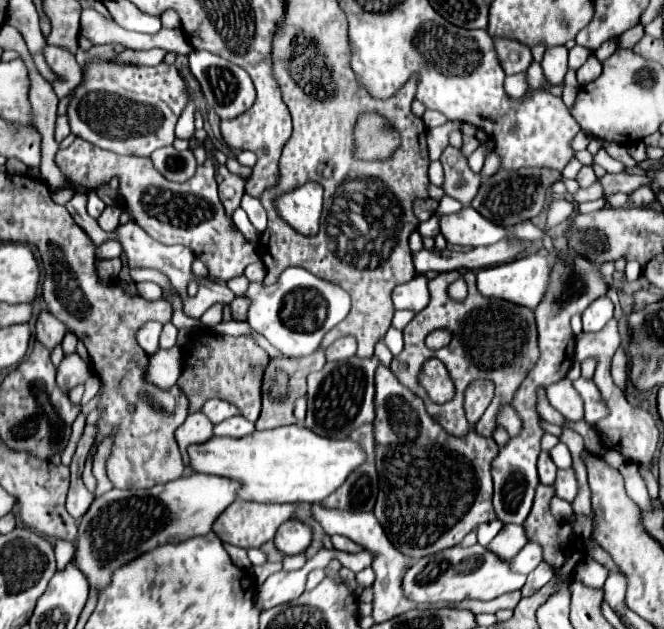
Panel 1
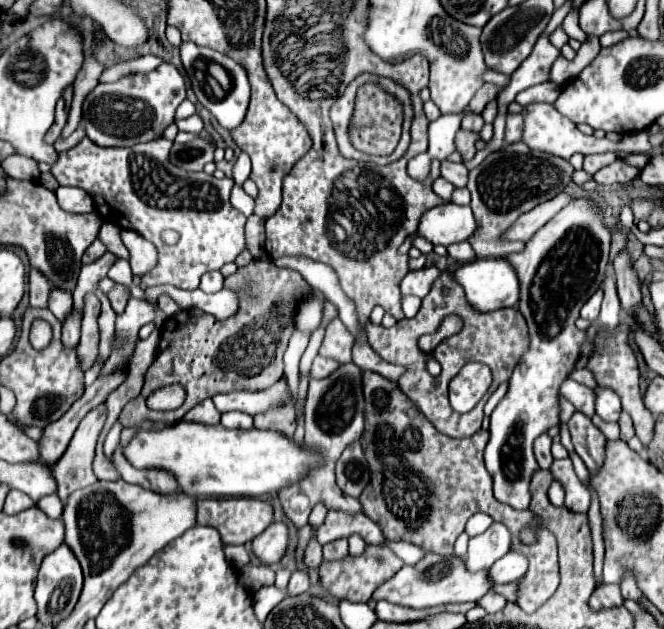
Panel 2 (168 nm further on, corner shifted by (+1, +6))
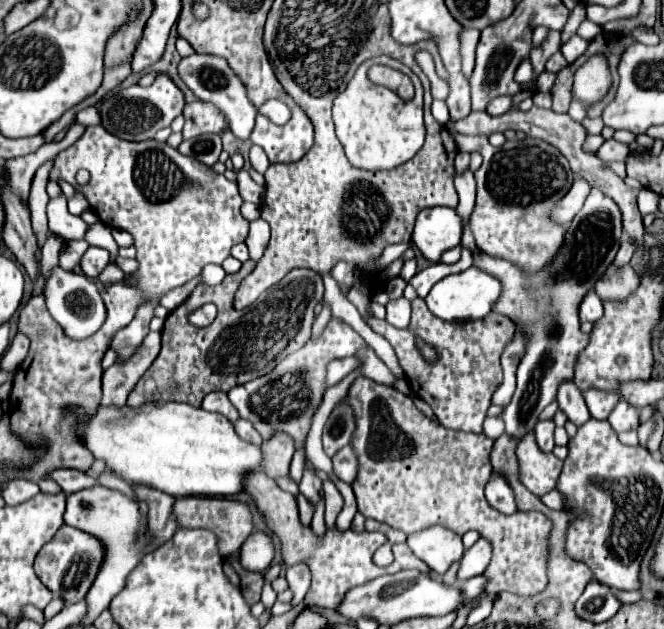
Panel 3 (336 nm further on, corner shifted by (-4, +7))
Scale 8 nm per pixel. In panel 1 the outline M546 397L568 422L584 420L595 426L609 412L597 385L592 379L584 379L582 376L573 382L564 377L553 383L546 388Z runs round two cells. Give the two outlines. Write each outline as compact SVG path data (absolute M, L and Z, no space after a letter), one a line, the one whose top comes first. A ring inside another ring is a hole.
M581 376L573 381L573 387L577 390L578 395L581 395L582 402L584 402L584 421L589 425L595 426L598 421L608 415L609 408L607 408L601 392L592 379L584 379Z
M567 377L546 388L546 397L550 405L568 422L584 420L584 402Z

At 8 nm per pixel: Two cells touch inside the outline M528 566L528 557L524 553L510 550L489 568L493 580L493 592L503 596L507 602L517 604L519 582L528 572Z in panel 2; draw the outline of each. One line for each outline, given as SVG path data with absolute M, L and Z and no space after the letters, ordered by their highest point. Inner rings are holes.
M510 550L489 568L493 584L511 583L518 578L523 578L525 573L528 572L528 566L528 557L524 553Z
M521 578L511 581L511 583L493 584L492 590L496 594L503 596L507 602L517 604L517 597L519 597L519 582L521 582Z

